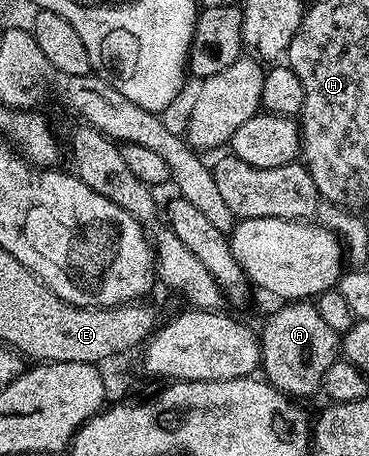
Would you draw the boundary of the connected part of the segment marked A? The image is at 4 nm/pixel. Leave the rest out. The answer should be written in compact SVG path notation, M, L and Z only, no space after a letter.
M309 300L287 301L260 329L261 372L265 380L294 399L306 399L323 388L325 373L340 357L340 334L332 331L320 316L317 304Z

